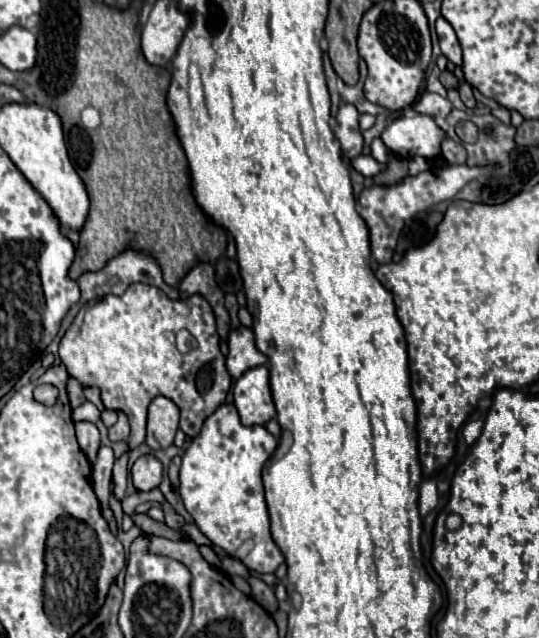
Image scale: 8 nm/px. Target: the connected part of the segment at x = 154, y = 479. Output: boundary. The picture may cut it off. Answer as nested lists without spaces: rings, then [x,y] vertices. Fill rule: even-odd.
[[[144,455],[132,465],[132,481],[138,491],[156,489],[162,481],[162,463],[154,455]]]

